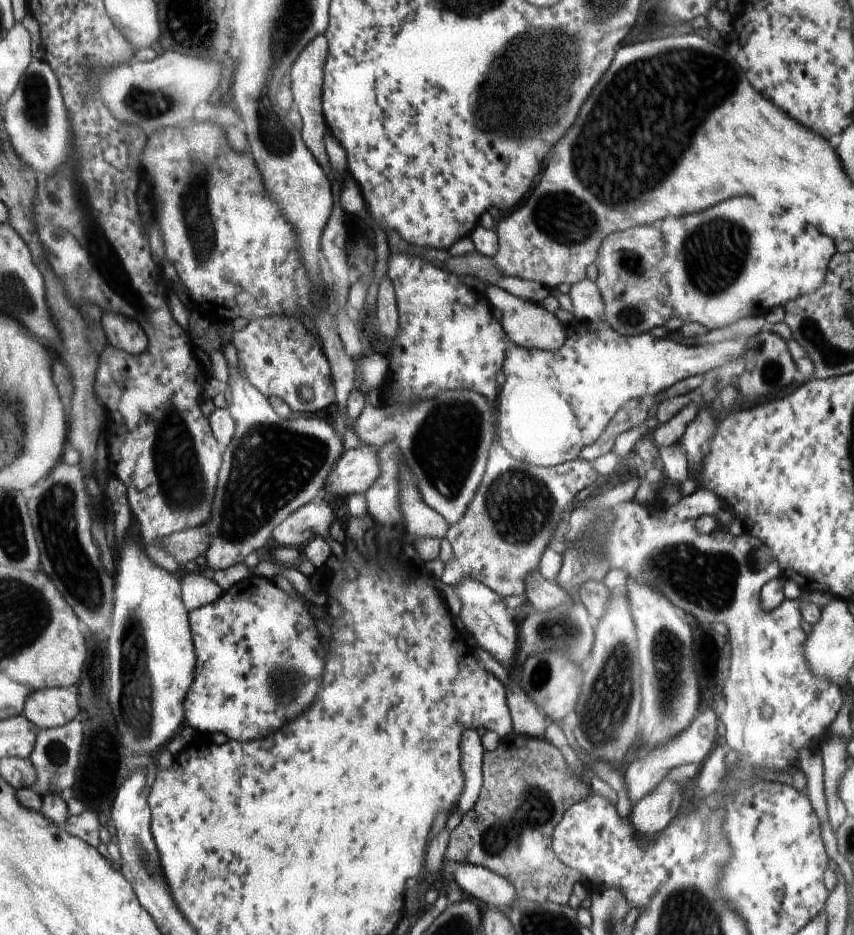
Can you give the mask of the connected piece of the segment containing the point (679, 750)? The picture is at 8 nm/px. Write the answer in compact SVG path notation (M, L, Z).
M706 708L706 710L702 710L702 714L698 714L698 716L694 718L693 724L690 725L690 728L686 730L686 732L678 734L678 738L674 738L674 740L668 742L666 746L656 748L656 750L652 750L650 754L640 752L638 759L628 766L624 775L626 786L628 786L628 800L632 802L632 806L638 804L640 798L646 798L646 794L654 792L656 785L662 782L662 779L670 772L670 769L676 768L676 766L680 766L681 764L702 763L711 753L712 744L720 741L716 731L719 721L716 712L714 712L712 708Z

